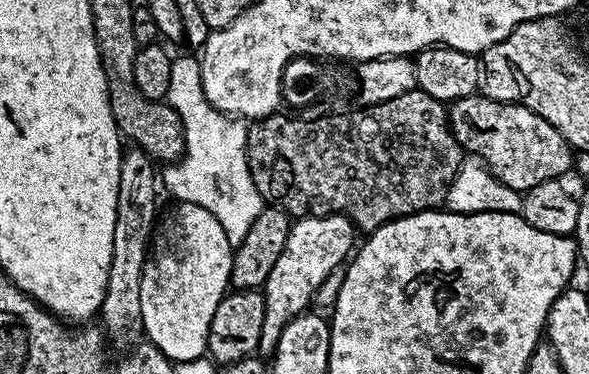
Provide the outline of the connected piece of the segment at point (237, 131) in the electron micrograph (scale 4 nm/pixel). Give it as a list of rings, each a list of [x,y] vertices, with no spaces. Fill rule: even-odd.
[[[173,58],[171,88],[169,89],[168,105],[181,118],[184,127],[189,127],[185,133],[185,152],[176,164],[169,164],[163,170],[163,186],[174,194],[177,202],[190,202],[199,208],[207,208],[219,224],[223,224],[223,232],[227,232],[227,240],[236,248],[251,232],[251,224],[255,224],[255,216],[263,209],[261,193],[255,188],[255,180],[249,171],[249,132],[250,127],[240,117],[224,114],[216,110],[209,102],[201,83],[201,64],[194,58]]]

